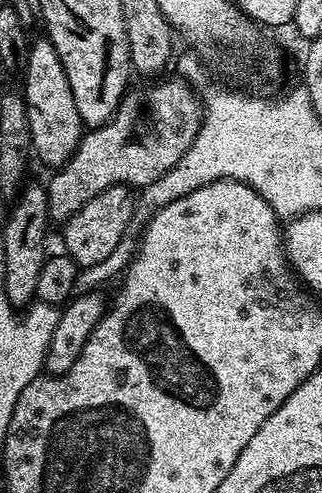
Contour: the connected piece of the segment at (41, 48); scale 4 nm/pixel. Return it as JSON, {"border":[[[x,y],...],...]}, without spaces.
{"border":[[[47,36],[34,37],[29,44],[27,64],[23,71],[23,93],[27,104],[27,120],[31,124],[32,153],[45,166],[60,168],[77,151],[81,143],[83,123],[79,108],[75,108],[75,96],[71,96],[71,84],[67,84],[67,72],[55,44]]]}

